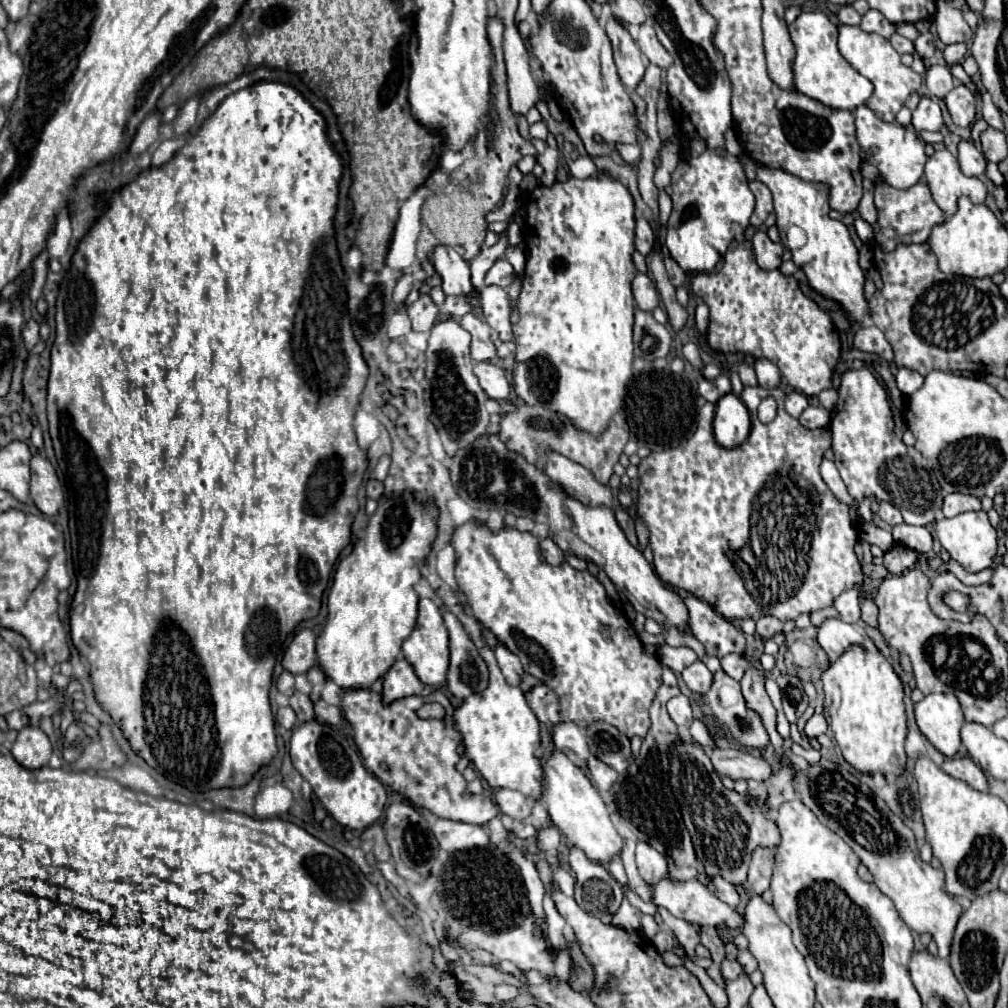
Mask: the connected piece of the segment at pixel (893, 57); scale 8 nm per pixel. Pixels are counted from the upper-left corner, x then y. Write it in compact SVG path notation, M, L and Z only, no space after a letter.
M839 25L839 37L837 47L841 55L863 75L873 83L873 95L867 99L867 107L883 121L891 123L895 121L897 111L903 107L905 99L919 91L921 87L921 75L917 75L911 67L905 67L899 61L899 53L891 47L891 43L885 37L879 37L877 33L865 33L859 27L851 25Z

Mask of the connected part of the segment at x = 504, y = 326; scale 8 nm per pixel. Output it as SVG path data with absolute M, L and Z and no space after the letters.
M497 285L485 287L481 293L481 311L483 319L499 333L499 339L503 342L514 341L509 315L511 315L511 297L505 293L505 289L499 289Z

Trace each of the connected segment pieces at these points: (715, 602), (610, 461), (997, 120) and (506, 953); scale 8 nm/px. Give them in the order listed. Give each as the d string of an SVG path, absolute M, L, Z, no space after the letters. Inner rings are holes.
M745 387L745 391L743 391L743 403L745 403L745 407L751 413L751 433L749 433L749 439L743 445L735 447L735 449L725 449L725 447L721 447L715 441L715 437L713 437L713 421L711 421L713 415L715 415L715 405L705 403L701 407L701 411L699 411L697 431L695 431L695 435L689 441L681 443L675 449L665 449L665 451L659 451L659 453L651 453L639 465L641 487L639 487L639 499L637 499L635 509L643 517L643 521L647 523L647 527L651 531L649 545L653 547L653 553L655 553L653 567L655 567L657 577L663 583L667 583L667 585L685 589L687 593L691 593L691 595L707 601L717 613L721 613L727 619L755 619L757 621L761 617L765 617L765 615L775 615L781 621L797 619L801 613L813 613L813 611L819 611L823 607L831 607L833 601L835 601L835 597L839 597L839 593L849 591L855 585L863 583L863 571L861 571L861 565L859 565L859 561L855 557L855 551L853 551L853 545L859 541L859 525L851 519L849 507L833 497L833 493L829 491L829 487L827 487L825 481L821 477L815 477L815 473L811 473L811 469L807 469L807 461L799 461L799 449L795 449L795 437L799 437L799 433L803 433L803 425L785 411L783 399L785 399L785 393L777 391L777 389L767 391L767 389L761 389L761 387L755 387L755 389L753 387ZM761 395L773 395L775 401L777 401L777 405L779 405L779 413L777 413L775 421L769 423L769 425L765 425L765 423L761 423L757 419L757 405L761 403Z
M521 405L521 407L509 411L501 419L499 437L503 439L503 443L511 451L517 451L517 453L525 455L525 459L531 461L531 463L535 463L539 469L545 469L545 447L549 447L549 449L559 451L561 455L569 457L571 461L583 465L587 471L591 471L595 475L595 479L599 483L607 485L609 477L613 475L613 465L619 461L619 455L623 451L621 443L625 447L625 443L629 439L629 433L625 429L617 427L611 421L611 425L607 427L607 431L603 435L593 437L589 433L583 433L583 431L575 429L565 415L561 415L561 419L559 419L559 413L543 409L543 405L533 405L533 407L531 405Z
M983 93L981 95L983 97L983 109L981 109L981 115L983 115L983 119L991 125L991 127L995 127L995 129L1003 129L1003 119L1001 119L1001 111L993 105L993 101L991 101L991 97L989 97L989 93Z
M529 915L527 919L523 919L523 923L515 929L509 929L505 933L505 939L497 939L493 933L485 933L483 929L473 929L473 931L467 931L463 933L463 941L469 945L469 947L481 947L481 949L487 949L491 951L499 961L511 961L515 967L519 967L521 971L531 971L531 969L537 969L539 973L543 973L547 979L551 979L555 975L553 971L553 949L551 949L551 943L547 939L547 931L543 931L543 937L537 937L533 933L533 915Z

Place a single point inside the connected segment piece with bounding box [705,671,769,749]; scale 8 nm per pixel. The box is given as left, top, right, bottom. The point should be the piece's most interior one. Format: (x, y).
(724, 697)

